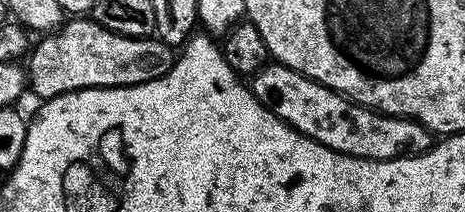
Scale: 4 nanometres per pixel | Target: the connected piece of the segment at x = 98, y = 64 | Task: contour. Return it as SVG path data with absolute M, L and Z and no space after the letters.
M74 16L63 21L53 32L46 32L42 38L33 43L28 54L28 86L38 100L55 98L57 94L70 94L73 90L93 90L96 86L135 86L148 84L148 80L156 80L164 76L174 67L175 51L164 44L157 36L133 38L120 36L116 32L108 32L90 16Z

